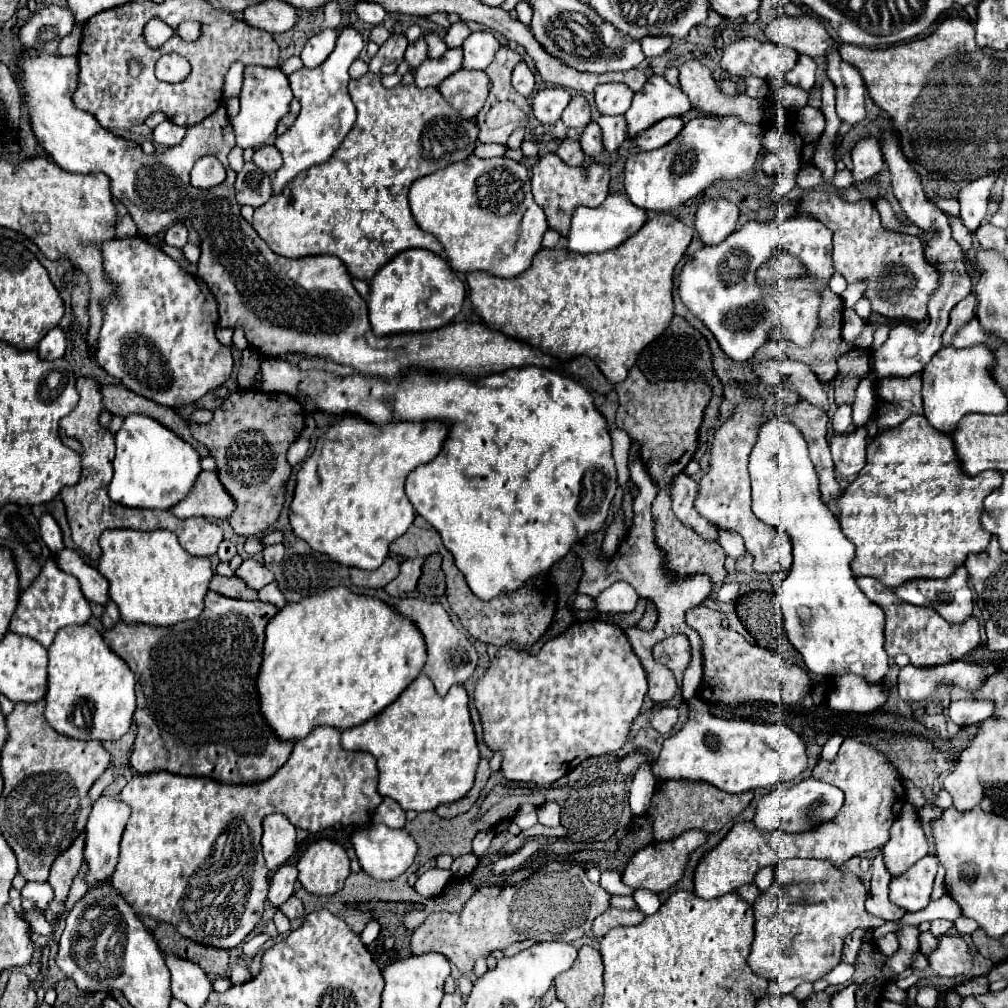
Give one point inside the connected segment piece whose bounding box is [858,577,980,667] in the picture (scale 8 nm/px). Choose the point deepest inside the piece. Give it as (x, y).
(929, 640)

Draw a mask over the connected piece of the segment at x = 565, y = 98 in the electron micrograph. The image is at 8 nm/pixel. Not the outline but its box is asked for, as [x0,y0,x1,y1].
[532,87,572,125]

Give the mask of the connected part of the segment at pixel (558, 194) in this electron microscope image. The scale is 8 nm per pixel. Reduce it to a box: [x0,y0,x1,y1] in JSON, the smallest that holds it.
[532,153,610,237]

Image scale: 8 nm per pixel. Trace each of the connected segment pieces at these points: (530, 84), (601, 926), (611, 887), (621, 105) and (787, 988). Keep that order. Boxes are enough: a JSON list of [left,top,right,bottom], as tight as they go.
[[512,61,536,97],[594,907,644,937],[600,869,632,895],[594,83,634,115],[770,977,806,995]]

